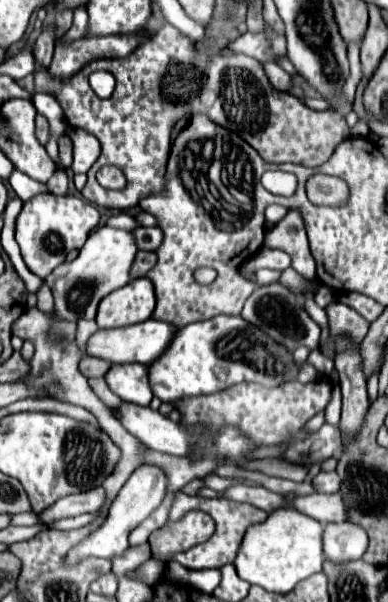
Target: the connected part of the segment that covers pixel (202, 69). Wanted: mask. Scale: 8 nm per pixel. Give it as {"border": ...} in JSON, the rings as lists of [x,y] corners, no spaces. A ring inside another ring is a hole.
{"border":[[[165,23],[147,43],[139,45],[129,57],[125,59],[101,59],[85,65],[73,79],[67,83],[55,83],[47,71],[39,71],[35,75],[37,91],[55,91],[57,99],[63,107],[63,113],[69,121],[71,127],[85,129],[87,133],[95,135],[101,143],[101,155],[93,163],[93,167],[87,173],[87,185],[83,187],[83,197],[89,203],[107,207],[107,209],[125,209],[125,207],[135,207],[143,197],[157,195],[165,189],[165,167],[169,159],[169,141],[171,141],[171,129],[177,119],[183,115],[193,115],[193,113],[207,113],[215,123],[223,125],[225,129],[231,129],[239,133],[267,163],[297,163],[305,167],[319,167],[329,157],[333,155],[333,149],[349,137],[349,125],[345,119],[333,111],[313,111],[305,107],[297,97],[273,89],[269,83],[265,71],[261,65],[247,55],[235,55],[235,57],[223,57],[223,55],[199,55],[193,47],[193,43],[181,35],[173,25]],[[93,71],[109,71],[113,73],[117,85],[115,91],[109,99],[101,99],[95,95],[95,91],[89,85],[89,75]],[[103,165],[115,165],[123,171],[127,177],[127,185],[121,191],[111,191],[103,189],[95,173]]]}

